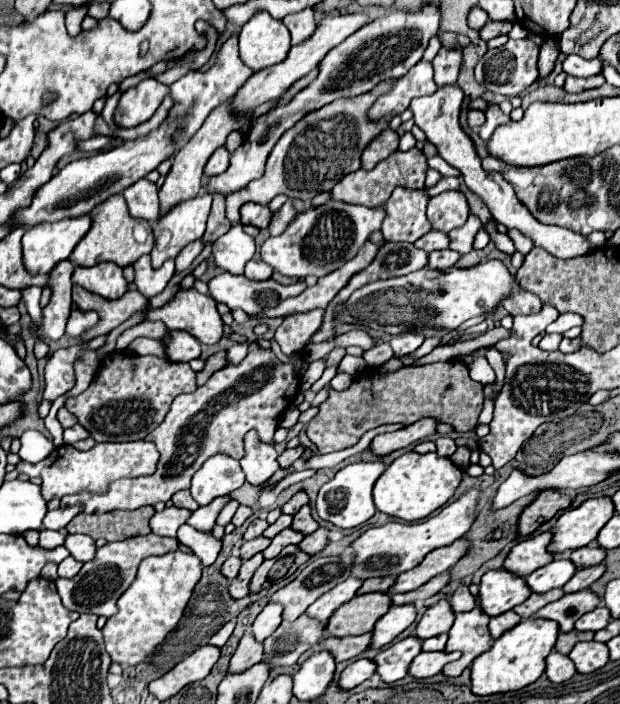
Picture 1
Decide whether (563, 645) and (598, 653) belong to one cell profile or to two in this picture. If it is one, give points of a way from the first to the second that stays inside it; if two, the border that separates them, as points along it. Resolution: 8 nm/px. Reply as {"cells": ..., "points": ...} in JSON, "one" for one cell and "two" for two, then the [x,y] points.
{"cells":"two","points":[[568,655],[570,654],[570,651],[572,651],[572,649],[576,646],[576,643],[581,643],[584,641],[588,642],[594,639]]}

